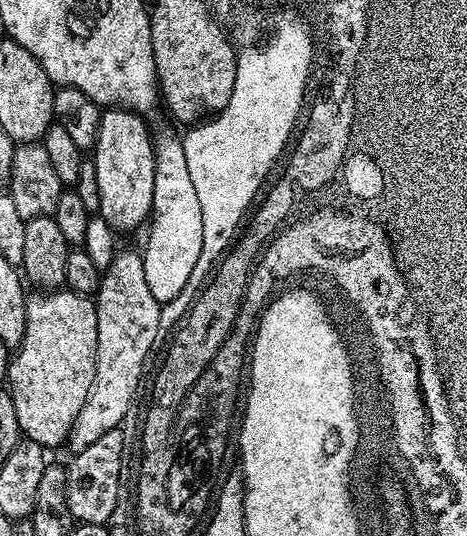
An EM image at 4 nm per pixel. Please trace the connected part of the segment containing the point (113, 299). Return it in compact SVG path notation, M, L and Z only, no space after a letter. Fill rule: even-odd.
M113 258L107 270L102 271L99 291L94 295L97 312L97 352L93 384L89 384L89 396L73 420L73 428L67 433L66 449L78 452L89 448L105 436L105 432L120 429L136 391L139 365L155 334L156 315L161 304L153 298L145 280L143 262L119 262Z

